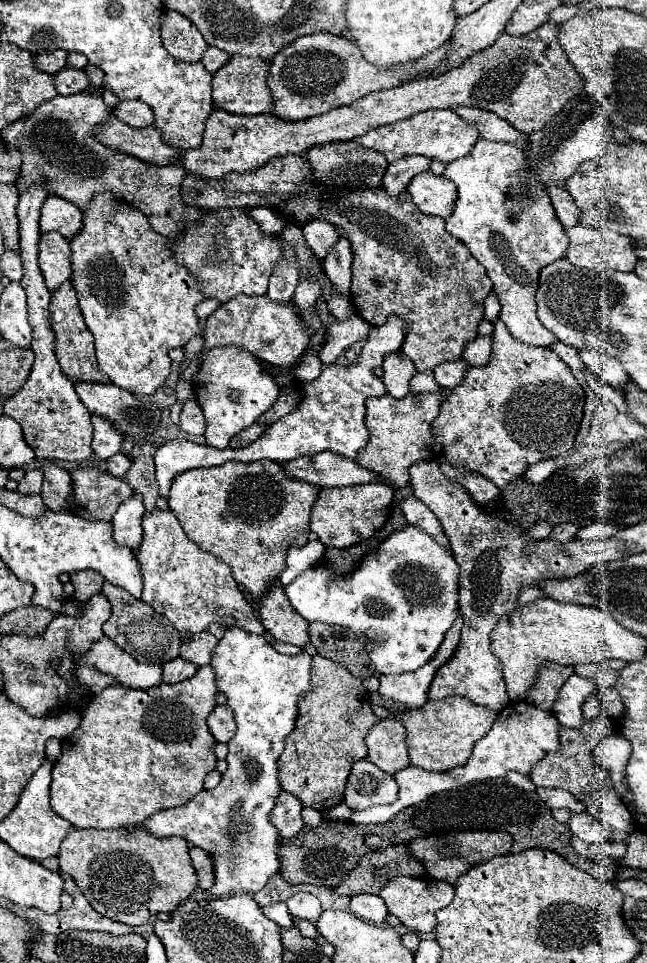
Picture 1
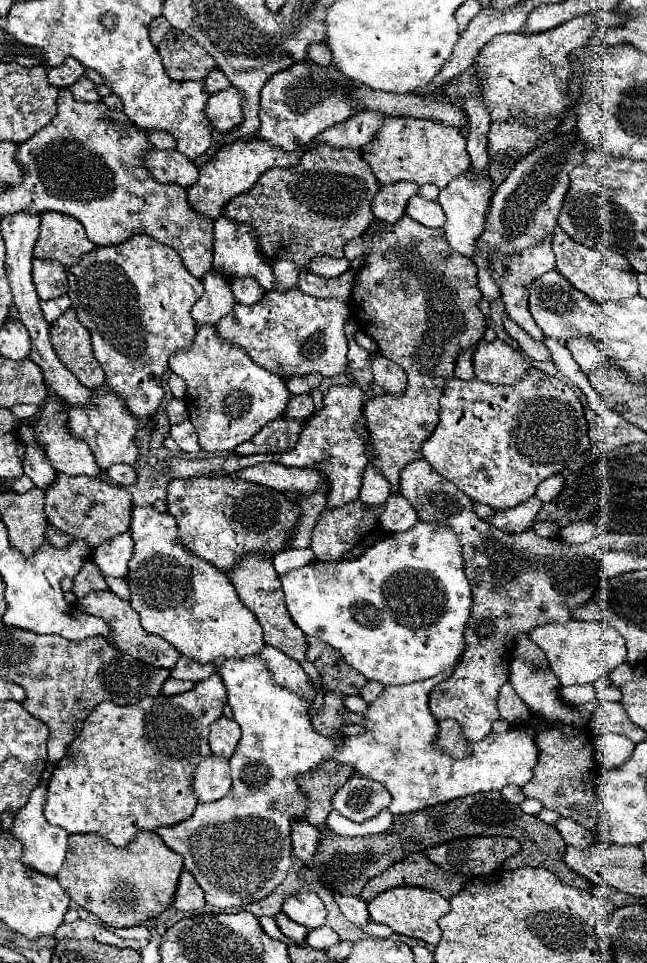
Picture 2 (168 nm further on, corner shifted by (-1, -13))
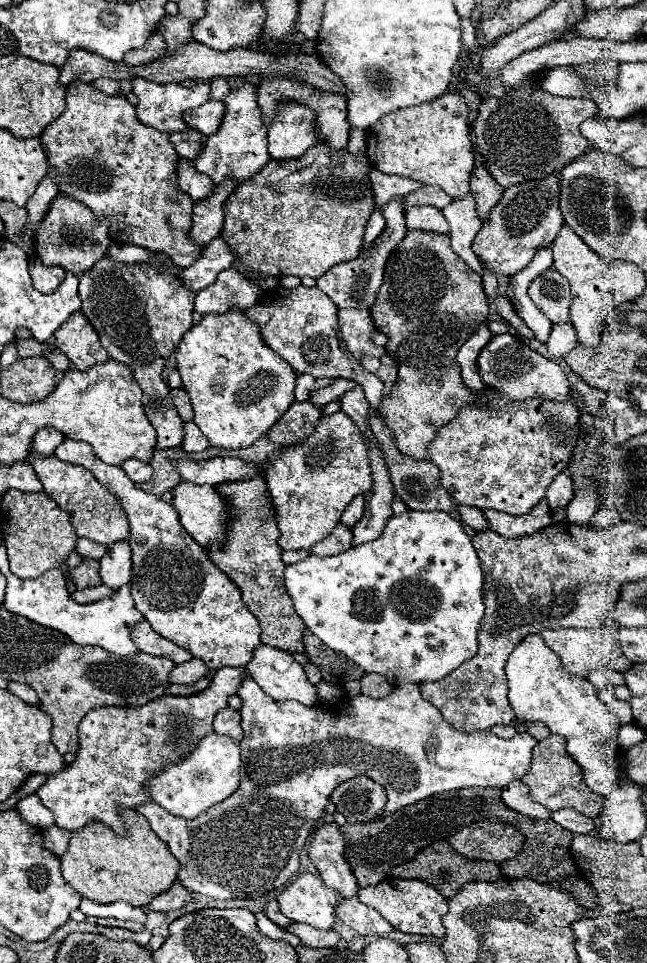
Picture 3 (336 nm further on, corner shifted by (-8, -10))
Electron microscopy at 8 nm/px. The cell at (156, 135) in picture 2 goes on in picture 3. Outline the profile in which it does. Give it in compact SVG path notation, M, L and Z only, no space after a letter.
M194 129L186 131L186 133L170 133L170 143L174 145L176 153L184 159L196 159L200 149L202 149L202 135Z

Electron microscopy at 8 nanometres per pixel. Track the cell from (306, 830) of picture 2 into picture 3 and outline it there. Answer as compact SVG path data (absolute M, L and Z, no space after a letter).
M324 823L312 833L312 843L308 849L310 861L318 867L320 877L326 887L342 895L342 899L358 897L358 883L344 859L346 841L340 835L336 823Z

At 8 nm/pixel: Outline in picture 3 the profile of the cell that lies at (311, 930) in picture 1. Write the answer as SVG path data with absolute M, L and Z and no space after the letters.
M270 899L268 901L268 905L266 905L266 909L264 909L264 913L268 915L268 919L272 919L278 927L282 927L282 929L286 929L288 925L292 925L292 921L280 911L280 907L278 907L278 901L276 899Z

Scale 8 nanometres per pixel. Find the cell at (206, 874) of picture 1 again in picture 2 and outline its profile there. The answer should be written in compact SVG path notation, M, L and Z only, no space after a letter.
M183 870L179 876L179 886L177 886L175 898L173 898L173 908L193 912L193 910L201 910L203 906L205 906L203 890L195 882L195 878L187 870Z

